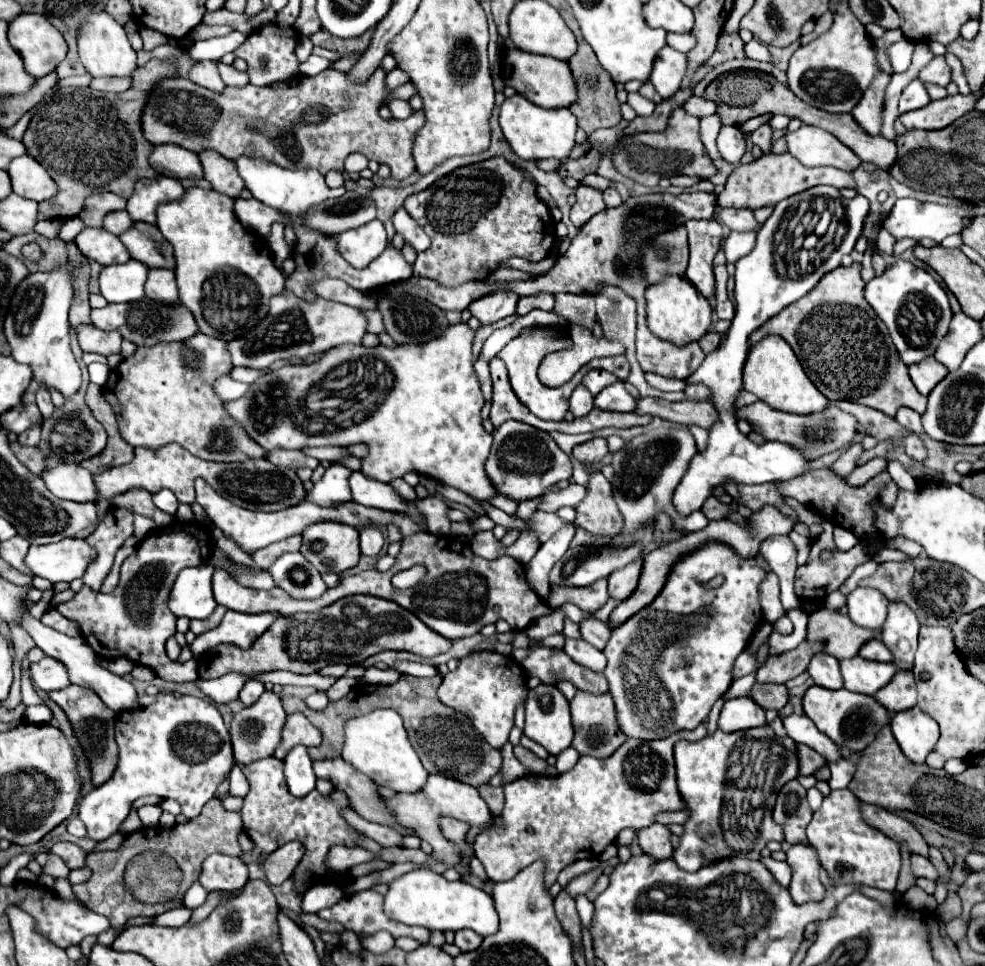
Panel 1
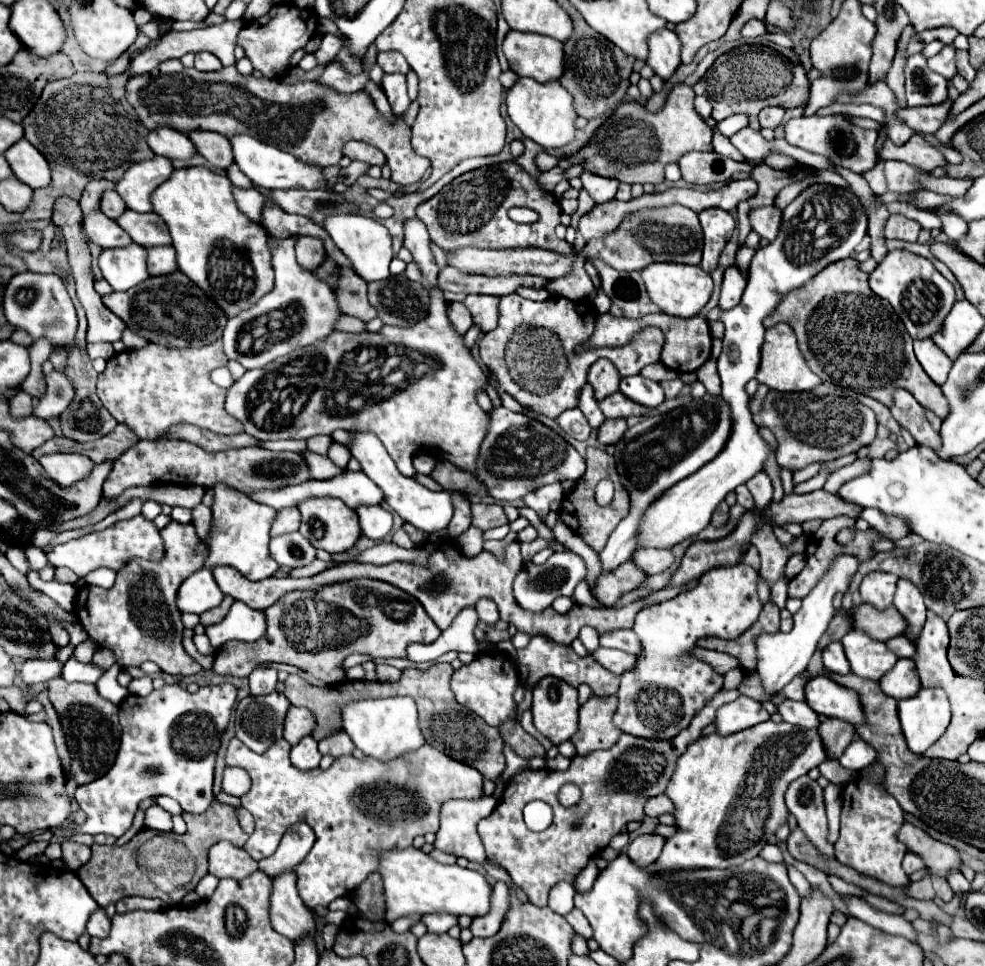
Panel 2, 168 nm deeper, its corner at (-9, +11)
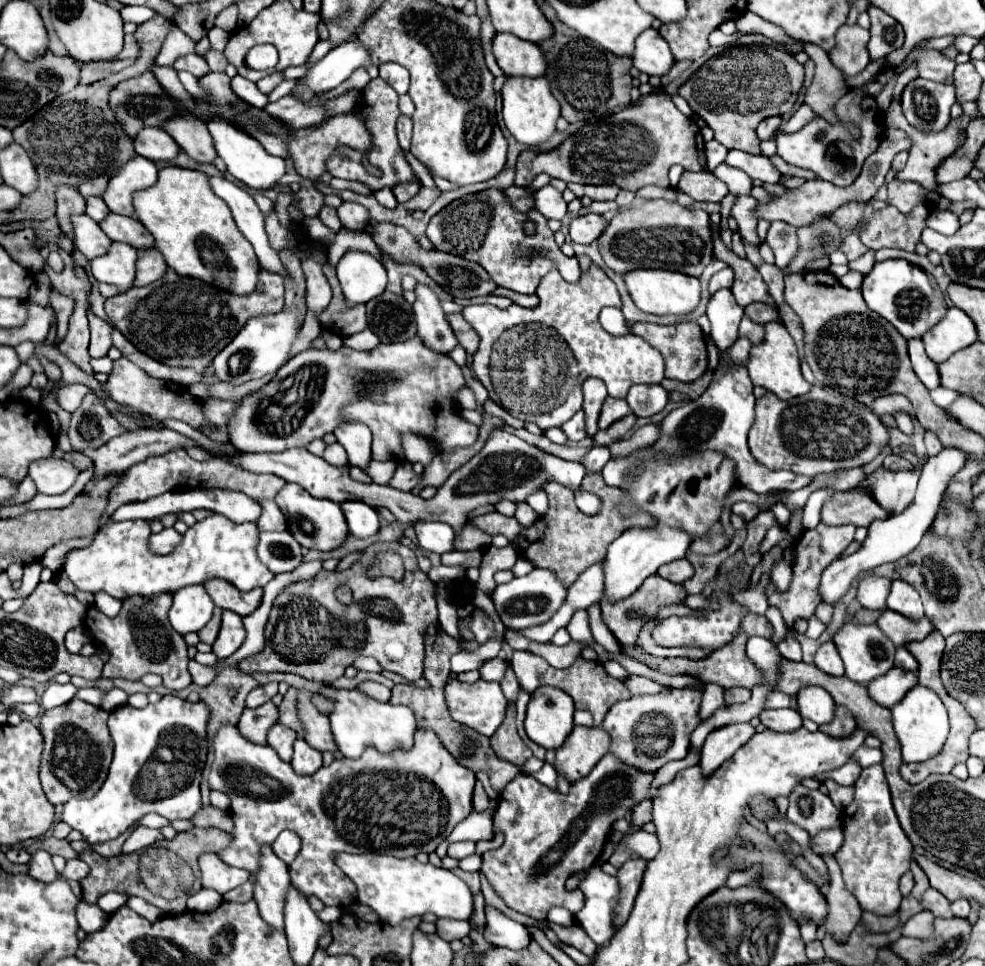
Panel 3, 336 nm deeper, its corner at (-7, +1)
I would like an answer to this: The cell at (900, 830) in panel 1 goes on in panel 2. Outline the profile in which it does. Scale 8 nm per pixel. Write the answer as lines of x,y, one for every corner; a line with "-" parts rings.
904,821
904,825
900,827
898,841
902,841
908,847
908,851
918,853
924,859
930,873
934,875
946,877
950,869
960,869
960,855
952,845
930,837
924,829
908,821

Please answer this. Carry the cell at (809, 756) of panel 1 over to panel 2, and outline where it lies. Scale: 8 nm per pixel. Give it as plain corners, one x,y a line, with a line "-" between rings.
824,719
820,723
820,737
826,749
828,759
838,759
840,753
844,753
844,749
850,745
852,735
856,729
852,729
850,723
840,721
840,719

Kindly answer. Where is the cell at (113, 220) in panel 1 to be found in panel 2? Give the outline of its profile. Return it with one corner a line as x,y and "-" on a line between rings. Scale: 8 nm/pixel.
106,191
102,195
100,207
102,207
104,215
110,217
110,219
116,219
116,217
120,217
126,211
126,205
124,205
124,201
120,199
120,195
116,191

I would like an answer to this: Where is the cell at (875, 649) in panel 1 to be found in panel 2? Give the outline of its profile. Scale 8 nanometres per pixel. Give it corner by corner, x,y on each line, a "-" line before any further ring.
896,635
896,637
888,639
886,645
888,645
888,649
892,649
898,657
914,657
914,653
916,653
914,645
912,645
904,635

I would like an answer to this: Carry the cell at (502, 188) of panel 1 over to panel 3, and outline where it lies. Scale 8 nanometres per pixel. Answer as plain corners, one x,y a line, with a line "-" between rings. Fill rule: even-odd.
488,189
482,193
466,195
454,203
450,203
444,211
440,211
438,215
432,217
432,221
428,223
426,235
438,251
454,253
468,261
480,263
488,271
490,279
494,279
496,285
508,287
518,293
534,293
540,279
552,267
556,267
560,271
562,279
568,283
576,283
580,279
578,259
566,257
560,251
560,247
554,241
554,233
546,227
546,217
540,215
536,209
532,209
528,213
514,211
510,201
506,199
506,195
500,189
-
526,221
532,221
536,225
534,235
524,233
-
514,247
544,249
548,253
548,257
544,257
540,261
520,261
512,255

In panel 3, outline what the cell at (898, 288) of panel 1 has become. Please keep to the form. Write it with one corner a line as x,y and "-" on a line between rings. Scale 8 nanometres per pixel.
890,259
876,263
870,273
864,275
862,287
860,287
866,305
884,317
888,323
892,323
904,339
922,337
926,331
930,331
946,313
944,295
938,289
938,283
932,275
924,273
920,267
910,265
904,259

